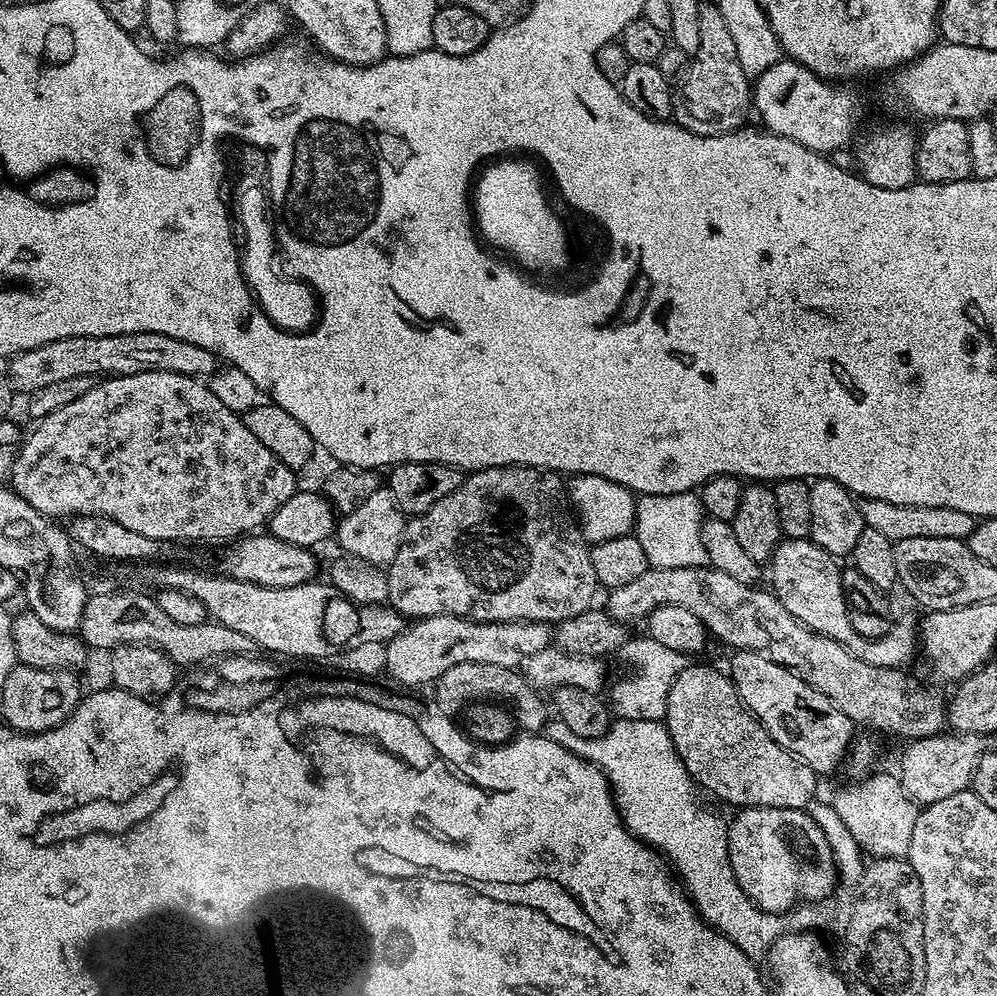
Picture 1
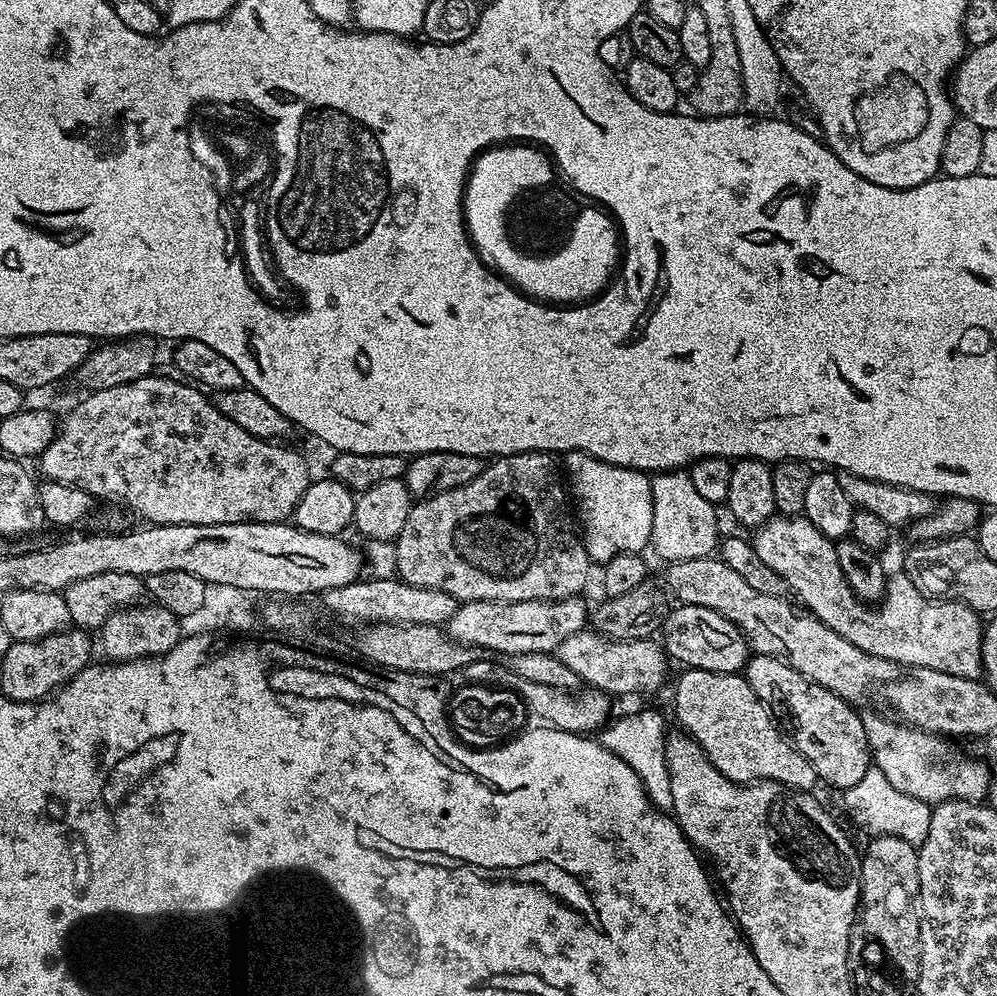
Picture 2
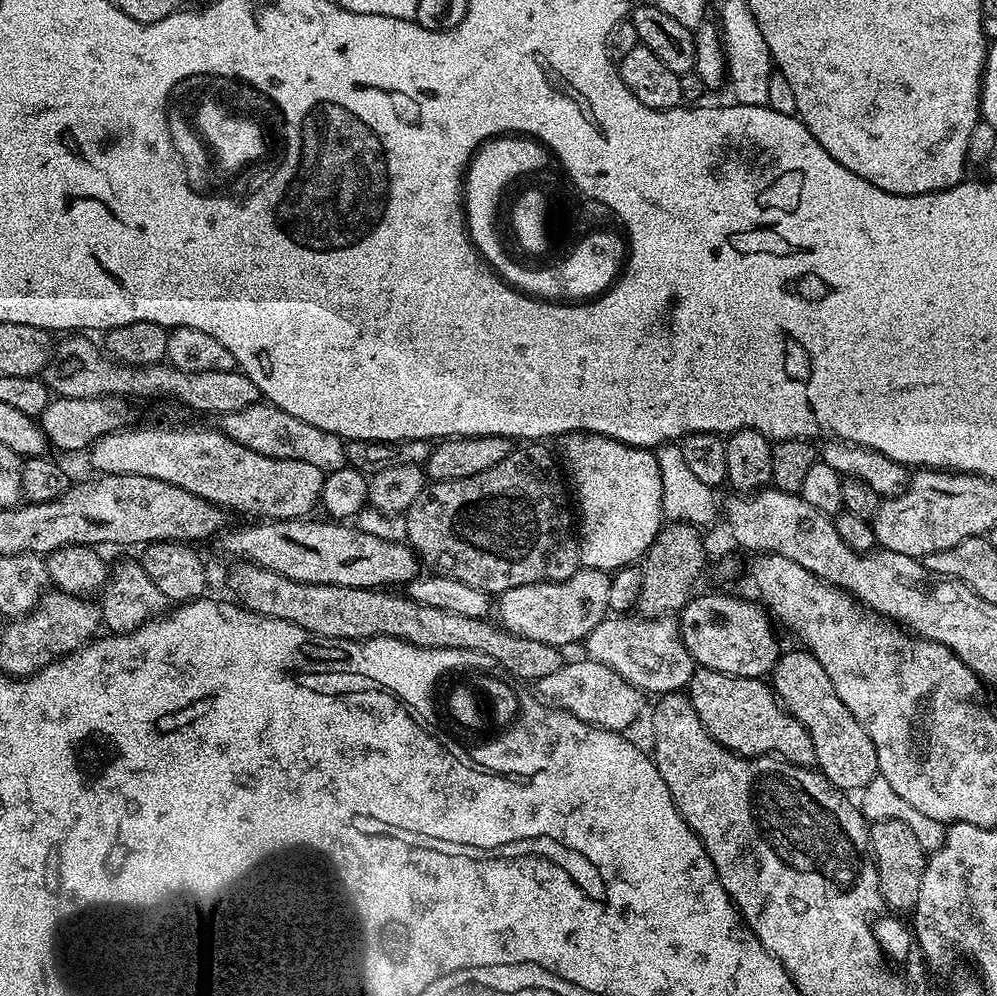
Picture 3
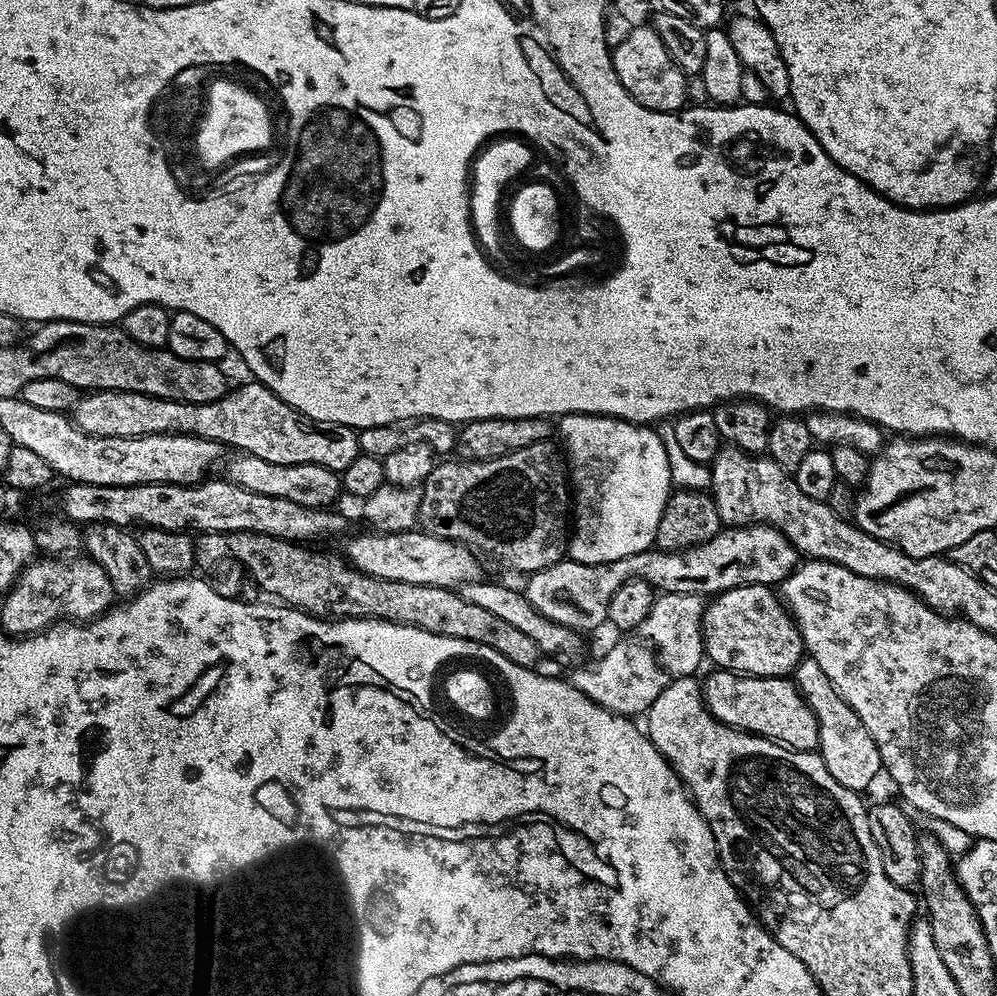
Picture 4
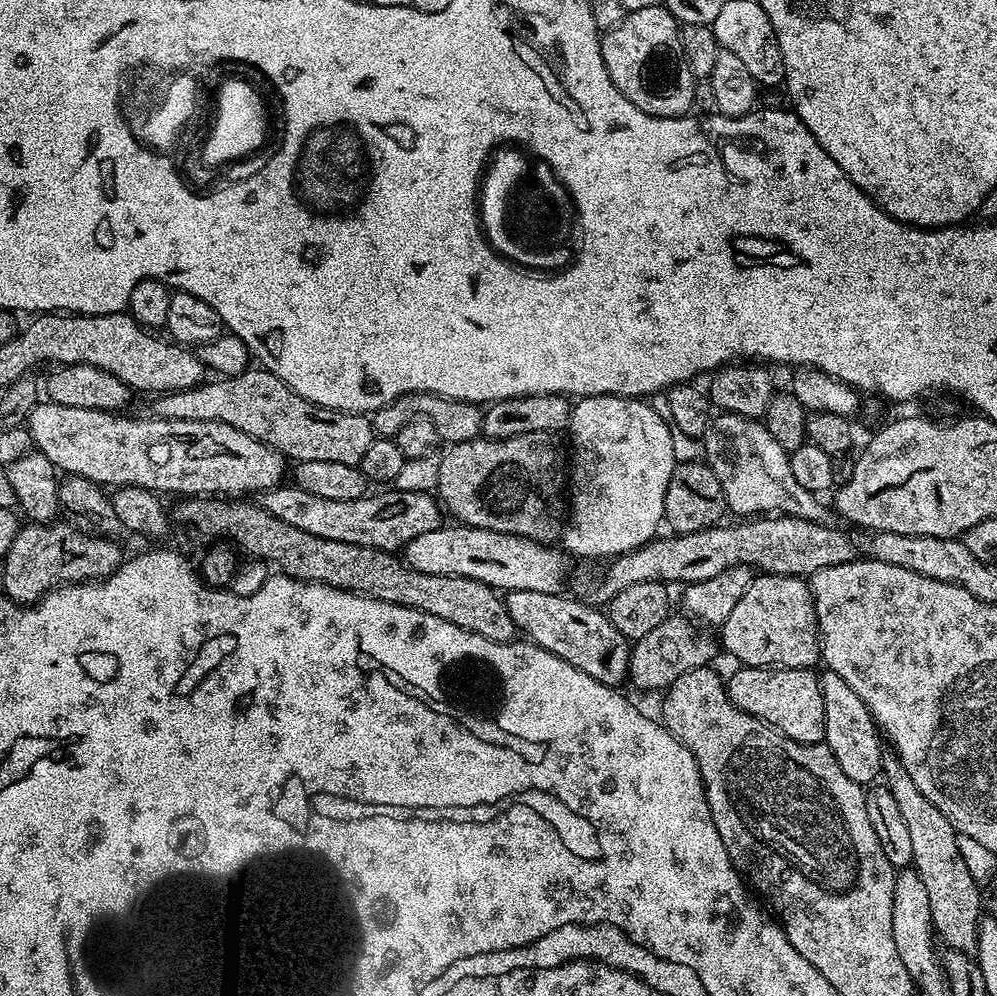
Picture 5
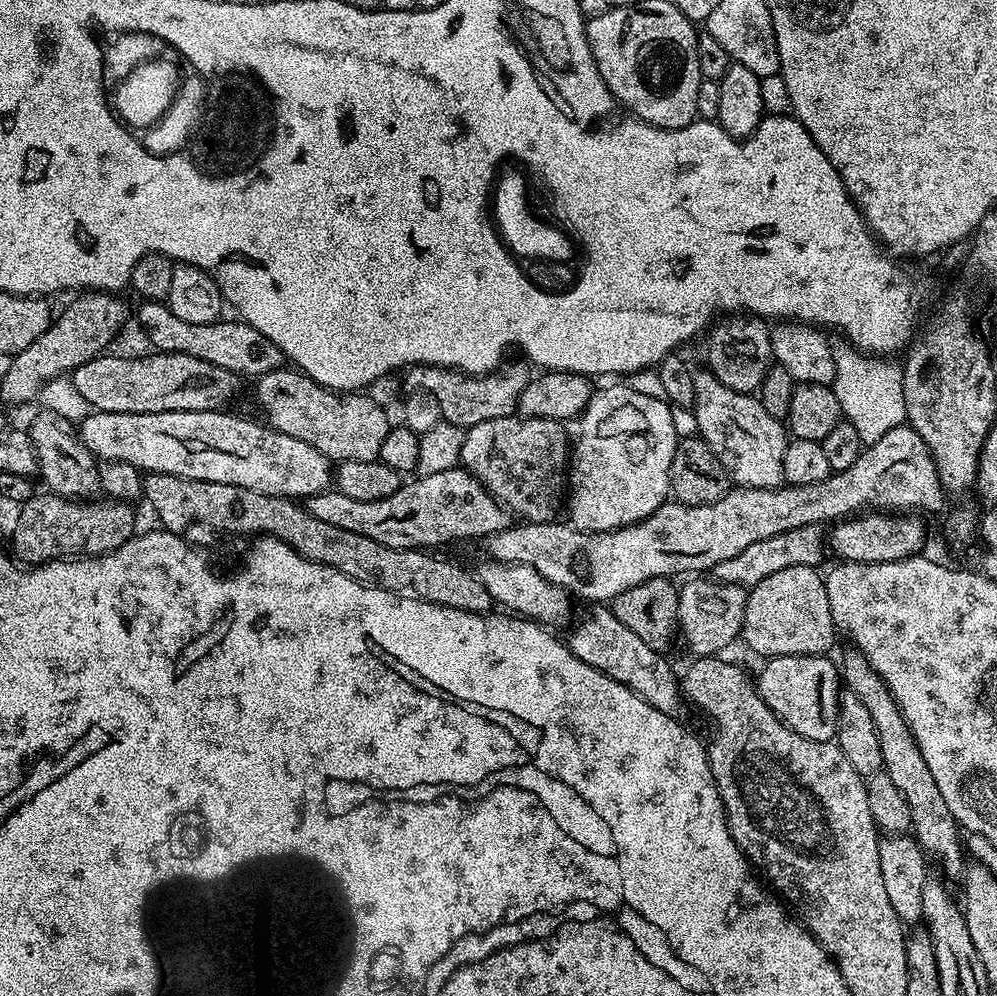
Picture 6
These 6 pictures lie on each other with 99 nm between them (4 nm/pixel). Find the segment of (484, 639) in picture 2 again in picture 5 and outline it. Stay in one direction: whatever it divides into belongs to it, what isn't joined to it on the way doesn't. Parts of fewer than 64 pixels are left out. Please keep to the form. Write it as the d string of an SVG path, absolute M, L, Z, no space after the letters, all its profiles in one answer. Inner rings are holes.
M772 514L767 518L748 518L736 523L740 524L733 528L713 526L703 528L701 532L668 534L665 540L653 538L633 552L615 557L604 576L597 578L587 599L593 605L604 606L614 594L626 590L626 586L634 586L634 582L673 580L679 586L687 586L714 578L714 574L722 574L722 570L737 566L747 566L770 576L811 578L826 566L845 564L858 556L851 538L836 528L827 528L824 522Z

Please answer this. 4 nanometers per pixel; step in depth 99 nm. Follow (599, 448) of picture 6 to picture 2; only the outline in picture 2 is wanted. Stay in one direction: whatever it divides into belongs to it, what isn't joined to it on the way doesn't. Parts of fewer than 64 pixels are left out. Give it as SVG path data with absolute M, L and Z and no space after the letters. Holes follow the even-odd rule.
M575 450L563 453L562 472L574 497L574 512L582 529L584 549L593 565L602 566L623 552L643 553L649 547L654 522L649 473L614 466Z

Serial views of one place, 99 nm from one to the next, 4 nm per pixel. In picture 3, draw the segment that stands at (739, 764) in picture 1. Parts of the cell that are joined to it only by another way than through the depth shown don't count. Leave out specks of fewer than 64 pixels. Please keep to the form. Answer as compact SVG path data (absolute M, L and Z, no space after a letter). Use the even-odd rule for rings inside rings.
M697 667L686 687L702 726L719 744L739 756L778 756L803 768L815 765L814 742L802 722L794 719L776 698L771 683L755 676L731 676Z

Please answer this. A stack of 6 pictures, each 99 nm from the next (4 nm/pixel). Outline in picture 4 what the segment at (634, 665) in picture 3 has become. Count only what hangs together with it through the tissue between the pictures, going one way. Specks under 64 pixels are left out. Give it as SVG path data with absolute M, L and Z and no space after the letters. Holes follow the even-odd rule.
M665 592L657 595L650 614L639 626L639 635L655 648L660 663L673 677L693 676L698 672L701 662L705 661L705 607L705 597L695 592Z

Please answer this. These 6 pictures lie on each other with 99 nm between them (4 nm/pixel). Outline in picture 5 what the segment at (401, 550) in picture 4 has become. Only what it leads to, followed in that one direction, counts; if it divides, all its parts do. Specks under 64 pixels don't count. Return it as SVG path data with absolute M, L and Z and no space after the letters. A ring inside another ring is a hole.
M459 522L451 526L453 528L441 526L430 530L430 534L418 534L418 538L405 544L402 549L404 563L422 574L474 578L505 593L514 590L560 592L563 589L568 564L564 561L565 553L559 547L540 544L537 540L514 534L502 534L498 530L472 528Z

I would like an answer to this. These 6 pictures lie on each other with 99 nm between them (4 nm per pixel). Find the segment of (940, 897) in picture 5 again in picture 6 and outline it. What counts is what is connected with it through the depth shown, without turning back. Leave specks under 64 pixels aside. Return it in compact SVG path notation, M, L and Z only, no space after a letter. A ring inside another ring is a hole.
M859 650L851 651L845 654L844 664L842 660L842 684L847 691L858 694L866 710L870 710L870 718L874 718L874 730L878 730L878 742L882 745L882 771L890 774L890 779L894 786L898 786L902 798L906 798L906 806L910 806L911 835L931 859L932 856L936 859L937 866L941 868L939 871L945 877L963 877L966 850L962 845L962 832L954 814L950 814L946 798L942 798L941 792L938 791L938 786L926 767L926 760L922 758L922 750L918 750L918 742L904 720L895 698L890 694L886 682Z

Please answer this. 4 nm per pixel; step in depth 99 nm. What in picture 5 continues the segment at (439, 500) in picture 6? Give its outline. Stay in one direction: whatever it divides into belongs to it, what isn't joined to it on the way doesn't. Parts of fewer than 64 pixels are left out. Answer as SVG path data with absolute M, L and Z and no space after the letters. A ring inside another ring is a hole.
M284 482L278 488L259 493L258 503L274 514L274 518L290 522L290 526L298 526L298 530L306 530L306 534L318 534L322 538L334 538L334 542L350 542L354 546L377 548L393 554L418 538L418 534L430 534L430 530L441 527L442 505L432 492L377 492L380 492L377 496L369 494L360 500L334 502Z

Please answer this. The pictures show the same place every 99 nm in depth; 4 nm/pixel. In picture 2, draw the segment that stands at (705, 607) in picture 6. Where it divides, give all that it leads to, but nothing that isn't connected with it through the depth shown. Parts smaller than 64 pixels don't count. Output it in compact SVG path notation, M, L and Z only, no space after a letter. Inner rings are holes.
M491 659L476 660L473 664L467 664L462 669L462 676L465 681L474 684L487 684L498 688L506 688L520 697L525 709L537 716L537 721L545 725L566 730L567 732L579 732L581 734L592 734L609 723L613 715L613 697L602 689L584 686L579 690L567 688L555 688L546 686L542 682L530 682L526 678L518 678L503 663L491 664ZM612 712L612 713L611 713ZM609 715L609 716L608 716Z

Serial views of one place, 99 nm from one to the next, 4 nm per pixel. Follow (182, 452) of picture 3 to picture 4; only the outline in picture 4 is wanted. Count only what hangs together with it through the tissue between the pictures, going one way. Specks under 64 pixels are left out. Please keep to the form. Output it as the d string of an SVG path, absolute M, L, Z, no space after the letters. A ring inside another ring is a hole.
M232 454L225 466L223 475L230 483L246 490L254 490L254 494L270 494L270 498L286 498L289 502L298 502L298 506L331 509L332 504L342 496L342 480L337 473L326 466L313 464L295 464L282 466L274 462L266 462L257 456Z

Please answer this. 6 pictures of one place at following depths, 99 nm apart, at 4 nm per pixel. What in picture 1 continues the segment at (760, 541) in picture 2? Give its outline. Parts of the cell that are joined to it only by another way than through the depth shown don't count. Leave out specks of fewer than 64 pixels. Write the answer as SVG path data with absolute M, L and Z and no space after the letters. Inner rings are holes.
M810 538L803 540L781 539L777 548L772 551L770 567L772 567L772 585L771 591L782 602L782 606L786 606L786 610L790 610L790 614L798 621L802 622L812 632L822 634L826 638L830 638L834 642L838 642L850 650L850 654L854 654L854 658L858 658L862 662L870 662L870 666L878 666L879 668L899 668L903 669L904 664L908 664L912 660L912 655L918 652L918 628L915 623L911 624L908 620L898 619L891 625L891 628L884 636L872 639L863 637L854 630L848 617L848 608L846 598L843 594L843 586L840 581L840 573L842 571L837 557L832 556L826 550L822 550Z

